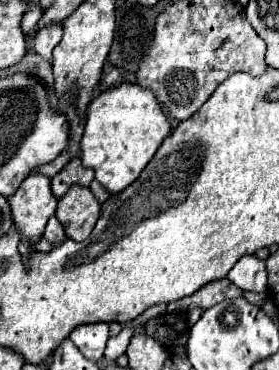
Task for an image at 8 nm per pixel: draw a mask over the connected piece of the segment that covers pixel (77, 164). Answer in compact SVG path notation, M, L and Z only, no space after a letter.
M73 157L73 159L63 167L63 171L59 171L59 173L51 179L51 191L53 191L53 195L55 195L57 199L61 199L61 197L67 193L67 189L69 189L71 185L75 185L75 183L89 187L89 183L93 181L93 177L95 177L93 169L83 167L81 159L79 159L79 157Z

